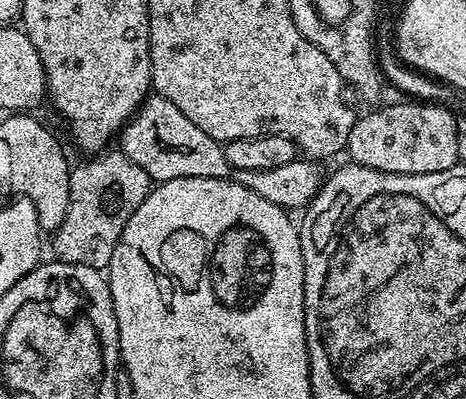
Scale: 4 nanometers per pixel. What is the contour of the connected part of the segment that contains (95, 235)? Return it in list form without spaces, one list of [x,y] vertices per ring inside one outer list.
[[[102,152],[90,157],[82,166],[74,165],[69,171],[69,203],[63,224],[52,235],[56,261],[83,264],[87,268],[104,271],[115,244],[127,228],[127,220],[135,216],[135,208],[143,204],[151,189],[151,180],[139,164],[120,152]]]

